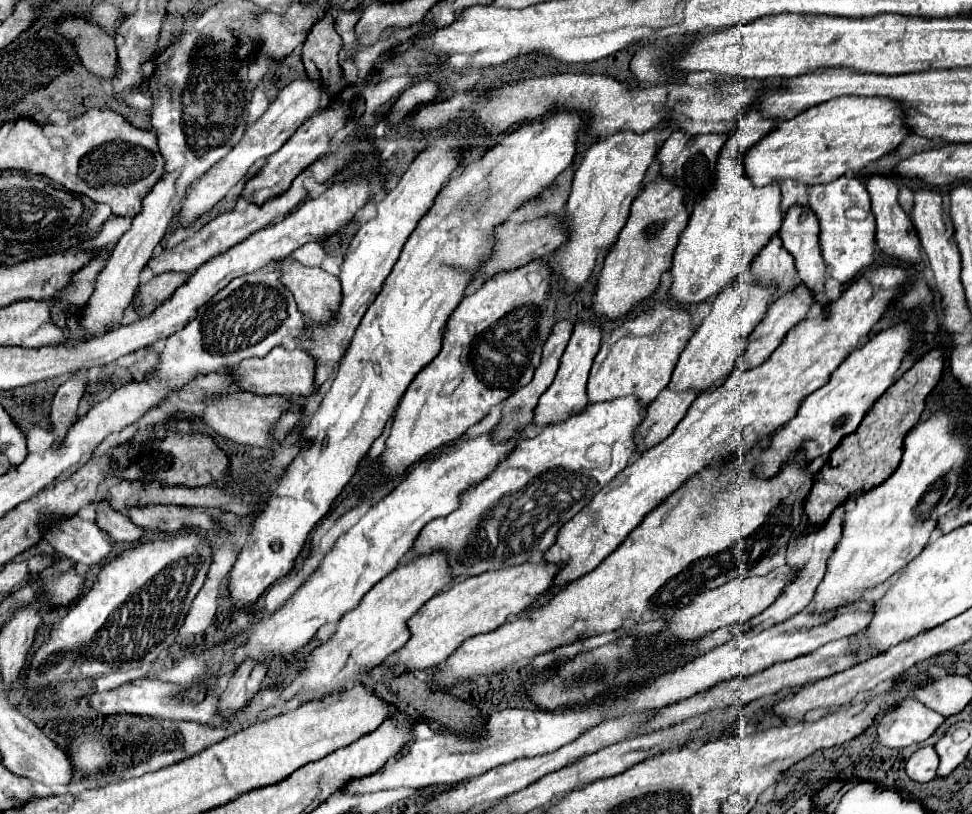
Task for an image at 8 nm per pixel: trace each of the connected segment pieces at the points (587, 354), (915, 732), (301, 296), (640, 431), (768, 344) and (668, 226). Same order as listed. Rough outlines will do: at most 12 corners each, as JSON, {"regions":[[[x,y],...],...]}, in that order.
{"regions":[[[578,323],[554,383],[534,409],[536,427],[580,413],[602,331]],[[916,699],[882,715],[878,741],[904,749],[944,723]],[[298,261],[280,281],[302,313],[326,321],[340,303],[338,277]],[[670,389],[648,405],[636,429],[636,453],[662,443],[696,395]],[[802,285],[778,297],[748,335],[748,367],[764,363],[812,303]],[[662,177],[632,201],[592,297],[626,319],[658,289],[688,217]]]}

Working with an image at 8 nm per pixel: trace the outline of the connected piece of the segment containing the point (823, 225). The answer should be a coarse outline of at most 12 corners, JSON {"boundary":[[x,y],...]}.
{"boundary":[[854,177],[810,187],[830,277],[874,263],[876,223]]}

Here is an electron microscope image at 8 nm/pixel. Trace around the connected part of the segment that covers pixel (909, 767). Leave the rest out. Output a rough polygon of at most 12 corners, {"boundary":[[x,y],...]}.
{"boundary":[[920,747],[906,763],[906,775],[916,783],[936,777],[938,753]]}

